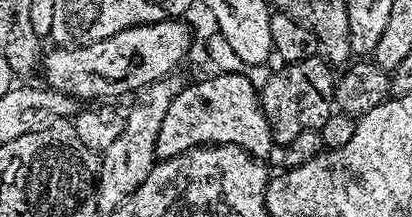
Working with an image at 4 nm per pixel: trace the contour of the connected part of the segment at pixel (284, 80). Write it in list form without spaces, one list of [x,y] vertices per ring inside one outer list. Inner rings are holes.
[[[323,57],[289,62],[273,69],[265,87],[258,90],[266,120],[272,129],[272,141],[283,144],[294,140],[300,132],[319,130],[334,112],[336,84],[333,67]]]

